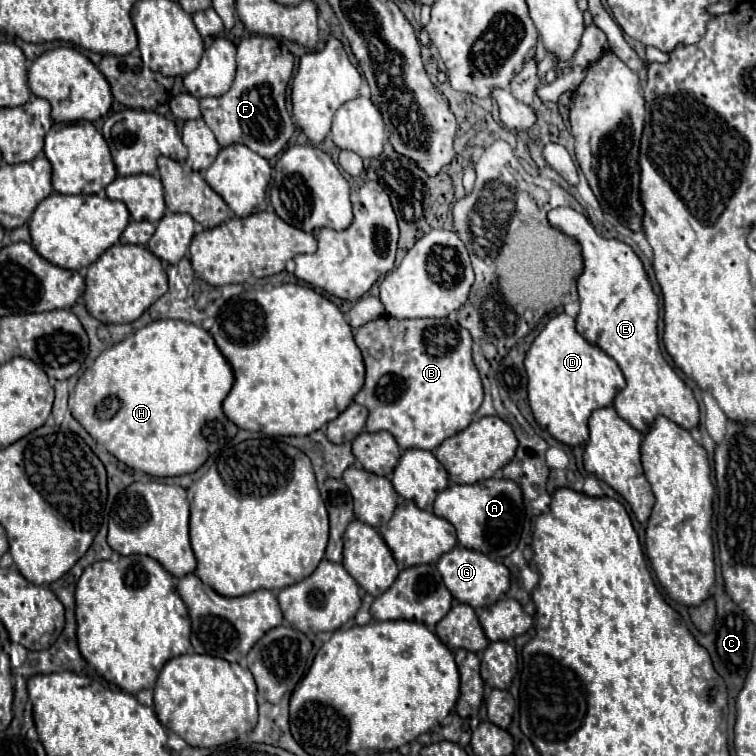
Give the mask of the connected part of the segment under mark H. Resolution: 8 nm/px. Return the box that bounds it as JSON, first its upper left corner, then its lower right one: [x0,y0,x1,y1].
[70,310,238,478]

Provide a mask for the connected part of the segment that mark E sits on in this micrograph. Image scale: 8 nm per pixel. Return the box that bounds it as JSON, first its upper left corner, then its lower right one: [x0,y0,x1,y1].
[548,208,700,434]

